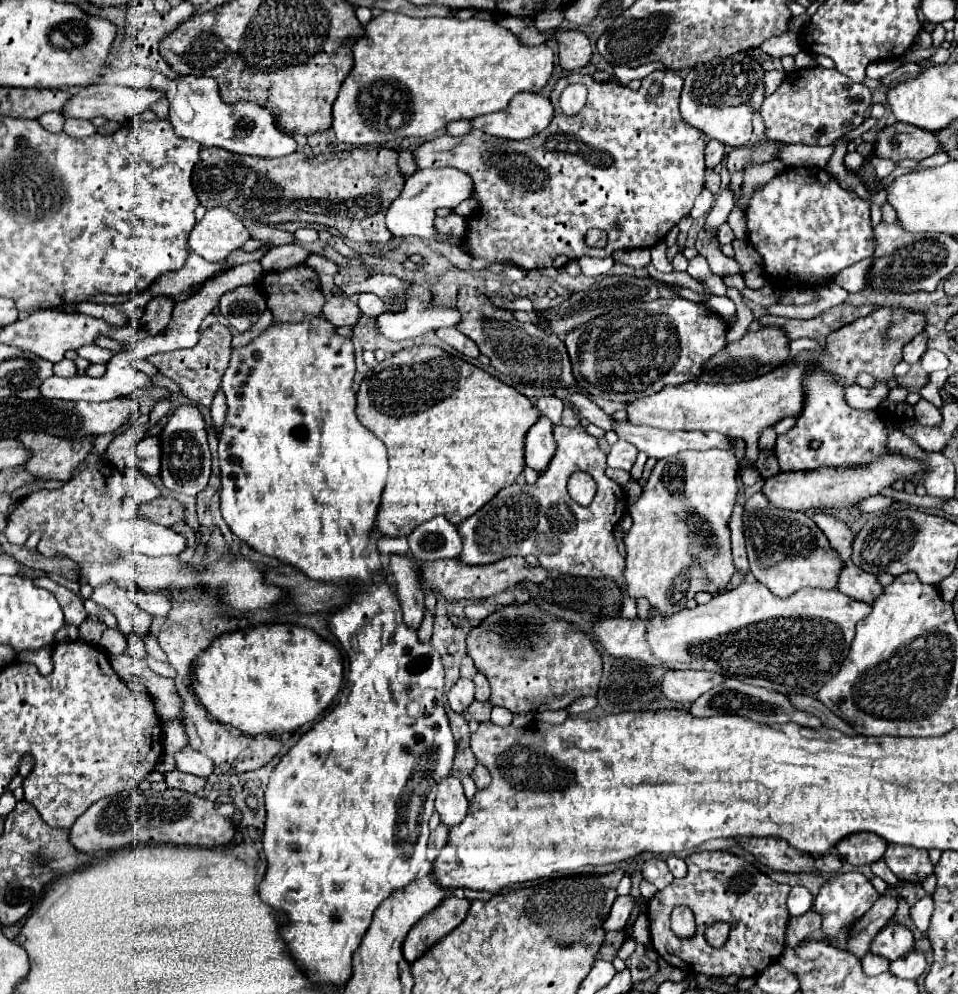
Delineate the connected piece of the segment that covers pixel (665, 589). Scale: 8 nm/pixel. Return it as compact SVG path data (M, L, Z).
M681 451L671 459L657 461L651 477L643 485L641 497L629 505L633 525L623 539L627 547L627 567L623 577L627 593L633 599L647 597L651 607L659 609L663 615L671 615L683 609L697 591L717 593L729 587L735 567L731 559L731 537L727 523L739 491L737 471L737 459L729 451Z

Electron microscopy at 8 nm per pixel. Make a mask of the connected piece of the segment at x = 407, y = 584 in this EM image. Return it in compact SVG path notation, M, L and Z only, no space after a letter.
M393 555L389 563L389 571L395 581L397 597L403 611L403 621L409 629L419 631L423 615L425 615L425 605L423 605L425 595L419 587L421 583L419 583L415 563L411 561L409 555Z

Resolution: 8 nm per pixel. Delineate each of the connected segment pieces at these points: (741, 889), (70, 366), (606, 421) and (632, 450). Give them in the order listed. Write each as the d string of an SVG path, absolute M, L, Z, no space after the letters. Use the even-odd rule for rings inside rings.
M703 851L685 859L689 873L683 879L675 879L663 891L657 891L649 901L647 917L651 929L651 945L669 965L679 967L685 973L713 975L739 975L757 977L765 967L775 963L785 949L787 929L787 895L789 885L777 883L761 873L749 861L743 861L727 851ZM687 905L697 923L697 931L691 939L679 939L669 925L673 907ZM717 921L727 921L731 933L721 949L715 949L705 939L705 929Z
M63 359L55 365L55 375L59 375L59 377L73 377L75 373L77 373L77 367L69 359Z
M557 389L553 395L555 395L557 399L567 401L581 419L587 419L589 423L593 423L593 425L597 425L597 427L601 427L601 429L605 429L605 431L613 429L611 417L609 417L603 409L599 409L591 399L587 399L585 395L581 395L581 393L571 393L571 391L567 391L567 389Z
M619 439L611 447L611 451L607 455L607 465L609 467L615 467L615 469L631 471L635 459L637 459L637 447L631 445L631 443L627 443L627 441L623 441L623 439Z

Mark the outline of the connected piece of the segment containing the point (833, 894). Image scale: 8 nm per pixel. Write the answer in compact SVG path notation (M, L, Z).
M857 871L837 873L837 875L833 875L833 877L821 887L819 895L815 897L815 905L813 905L813 907L815 907L817 913L823 917L823 933L831 935L833 939L837 937L835 941L831 942L831 946L837 949L847 950L847 935L849 932L841 934L841 927L847 925L847 921L861 917L877 899L879 899L877 889L871 885L871 881L869 881L863 873L857 873Z

